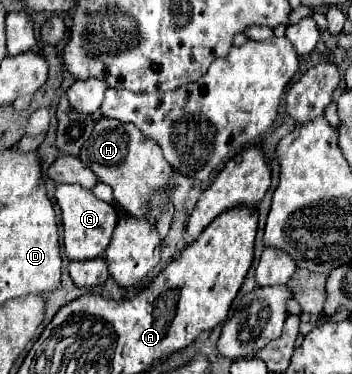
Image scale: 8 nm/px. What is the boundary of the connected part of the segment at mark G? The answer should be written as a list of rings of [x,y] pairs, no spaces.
[[[58,186],[56,188],[56,200],[62,210],[62,222],[64,222],[64,248],[70,260],[90,260],[104,254],[104,250],[110,244],[112,232],[118,224],[118,210],[112,202],[104,202],[96,198],[90,190],[84,190],[82,186]]]

